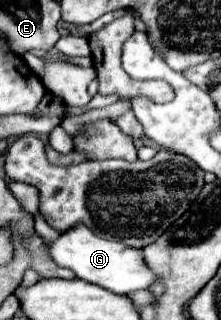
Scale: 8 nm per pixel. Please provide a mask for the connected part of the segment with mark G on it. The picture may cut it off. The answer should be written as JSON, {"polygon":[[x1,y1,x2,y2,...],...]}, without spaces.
{"polygon":[[83,225,65,231,63,235,59,235,57,241,49,243,49,255,59,267,71,269,79,279,121,295,149,289,157,281,157,275,147,267,139,249,127,247,123,241,117,239,103,239]]}

